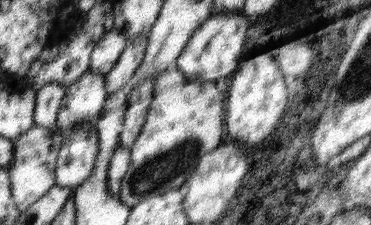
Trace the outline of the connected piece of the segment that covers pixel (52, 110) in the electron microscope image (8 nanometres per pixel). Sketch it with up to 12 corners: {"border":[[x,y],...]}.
{"border":[[67,86],[37,91],[34,125],[54,127]]}

